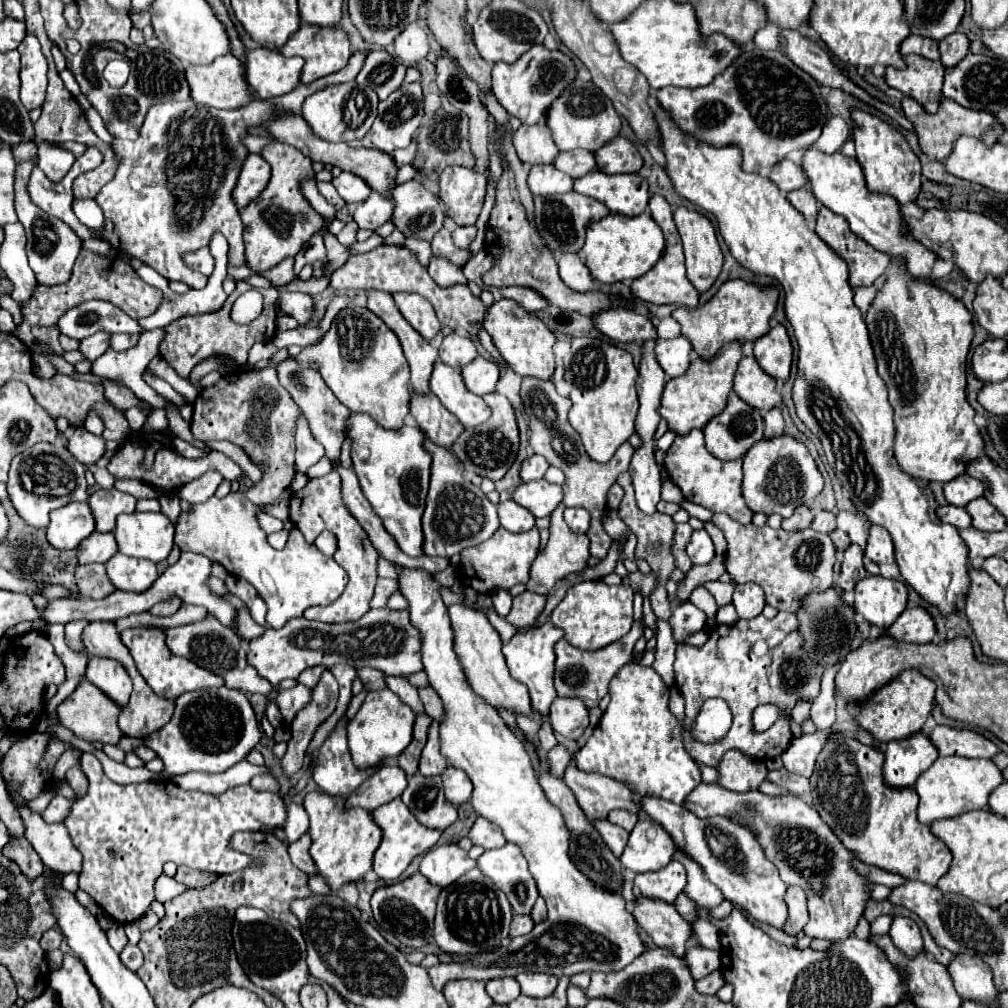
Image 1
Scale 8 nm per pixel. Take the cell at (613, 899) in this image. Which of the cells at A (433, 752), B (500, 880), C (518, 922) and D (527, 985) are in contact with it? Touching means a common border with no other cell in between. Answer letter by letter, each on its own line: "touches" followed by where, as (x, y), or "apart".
A: touches (439, 745)
B: touches (527, 865)
C: touches (523, 934)
D: touches (537, 972)

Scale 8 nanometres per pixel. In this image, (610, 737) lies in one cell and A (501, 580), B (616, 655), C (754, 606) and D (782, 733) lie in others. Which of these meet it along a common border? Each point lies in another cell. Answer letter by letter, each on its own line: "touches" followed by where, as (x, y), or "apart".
A: apart
B: touches (615, 675)
C: apart
D: touches (683, 744)

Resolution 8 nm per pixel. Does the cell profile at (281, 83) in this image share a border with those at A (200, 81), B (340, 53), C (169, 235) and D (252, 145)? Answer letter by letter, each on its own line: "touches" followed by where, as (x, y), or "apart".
A: touches (247, 83)
B: touches (292, 56)
C: touches (278, 96)
D: apart

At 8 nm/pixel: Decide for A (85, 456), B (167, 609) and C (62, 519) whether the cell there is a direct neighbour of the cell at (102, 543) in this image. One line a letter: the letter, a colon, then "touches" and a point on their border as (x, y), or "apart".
A: apart
B: apart
C: touches (85, 537)

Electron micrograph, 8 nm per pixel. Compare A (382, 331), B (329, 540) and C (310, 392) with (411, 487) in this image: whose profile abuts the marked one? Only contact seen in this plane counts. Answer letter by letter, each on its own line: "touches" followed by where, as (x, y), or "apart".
A: touches (379, 423)
B: apart
C: touches (345, 424)

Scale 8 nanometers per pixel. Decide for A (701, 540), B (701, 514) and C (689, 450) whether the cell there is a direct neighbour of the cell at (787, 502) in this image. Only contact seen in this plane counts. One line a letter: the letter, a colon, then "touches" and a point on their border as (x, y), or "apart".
A: apart
B: apart
C: touches (741, 488)

